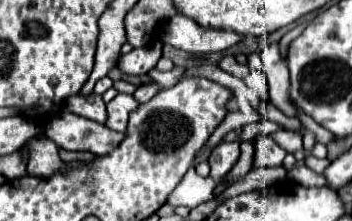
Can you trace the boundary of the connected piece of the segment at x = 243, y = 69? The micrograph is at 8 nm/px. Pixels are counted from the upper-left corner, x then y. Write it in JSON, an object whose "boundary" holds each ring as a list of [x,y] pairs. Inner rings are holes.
{"boundary":[[[224,55],[220,61],[218,61],[218,67],[224,69],[226,73],[232,73],[236,77],[244,77],[248,73],[248,67],[246,65],[240,65],[232,55]]]}

